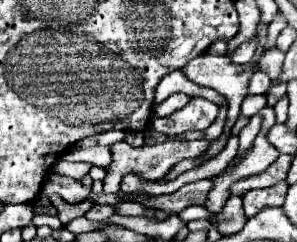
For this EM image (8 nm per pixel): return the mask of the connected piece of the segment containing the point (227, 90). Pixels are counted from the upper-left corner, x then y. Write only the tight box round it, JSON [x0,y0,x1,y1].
[180,25,267,160]

